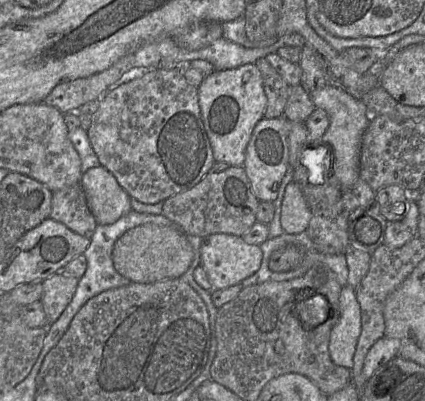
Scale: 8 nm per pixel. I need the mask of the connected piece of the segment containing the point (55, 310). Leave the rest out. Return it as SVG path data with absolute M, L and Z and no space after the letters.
M60 271L42 282L42 302L48 324L54 323L73 298L79 279Z

